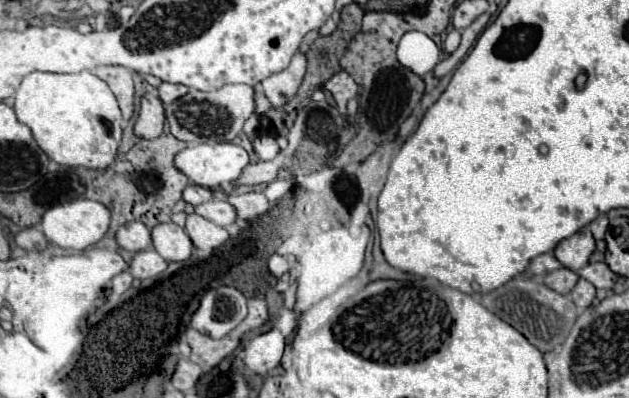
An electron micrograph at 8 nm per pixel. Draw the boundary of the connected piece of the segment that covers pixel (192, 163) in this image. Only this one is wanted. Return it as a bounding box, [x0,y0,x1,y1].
[175,143,249,189]

